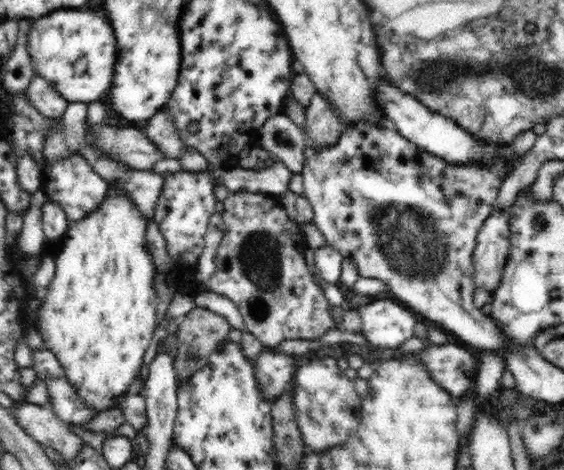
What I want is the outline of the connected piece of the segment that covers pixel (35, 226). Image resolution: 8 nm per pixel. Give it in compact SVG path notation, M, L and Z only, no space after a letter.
M39 187L36 192L38 200L35 207L31 207L23 218L23 228L17 237L17 247L25 253L26 256L45 254L45 233L43 232L42 208L47 199L47 193Z

